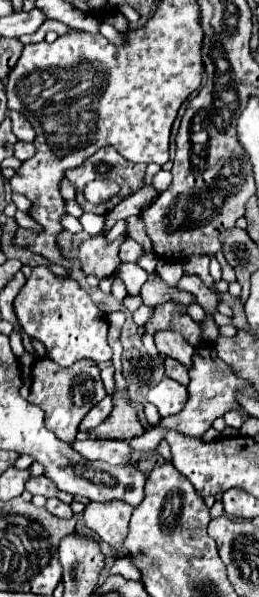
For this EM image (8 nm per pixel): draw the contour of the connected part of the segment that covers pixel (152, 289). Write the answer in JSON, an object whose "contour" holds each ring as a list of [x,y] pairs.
{"contour":[[[150,274],[148,276],[146,284],[142,286],[140,296],[142,296],[142,300],[144,300],[146,306],[158,306],[158,304],[176,301],[189,307],[192,303],[196,302],[192,294],[182,290],[180,292],[177,288],[164,284],[158,274]]]}

